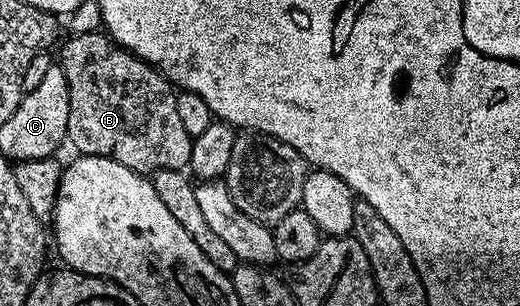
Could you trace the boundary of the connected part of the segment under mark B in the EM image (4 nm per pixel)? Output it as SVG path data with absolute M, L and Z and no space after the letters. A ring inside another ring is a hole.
M95 32L90 34L70 34L67 42L62 46L62 59L60 65L64 76L68 80L68 96L70 97L70 107L68 108L68 128L66 136L69 145L74 145L78 149L79 155L85 156L91 154L97 158L107 158L108 160L116 160L116 164L124 164L124 168L134 170L143 176L153 175L155 170L181 170L185 171L190 165L190 157L192 156L192 144L194 139L188 136L188 132L184 129L184 124L180 120L180 115L176 109L176 90L168 79L158 71L155 66L149 66L144 60L140 60L130 50L118 45L109 34L105 32Z

